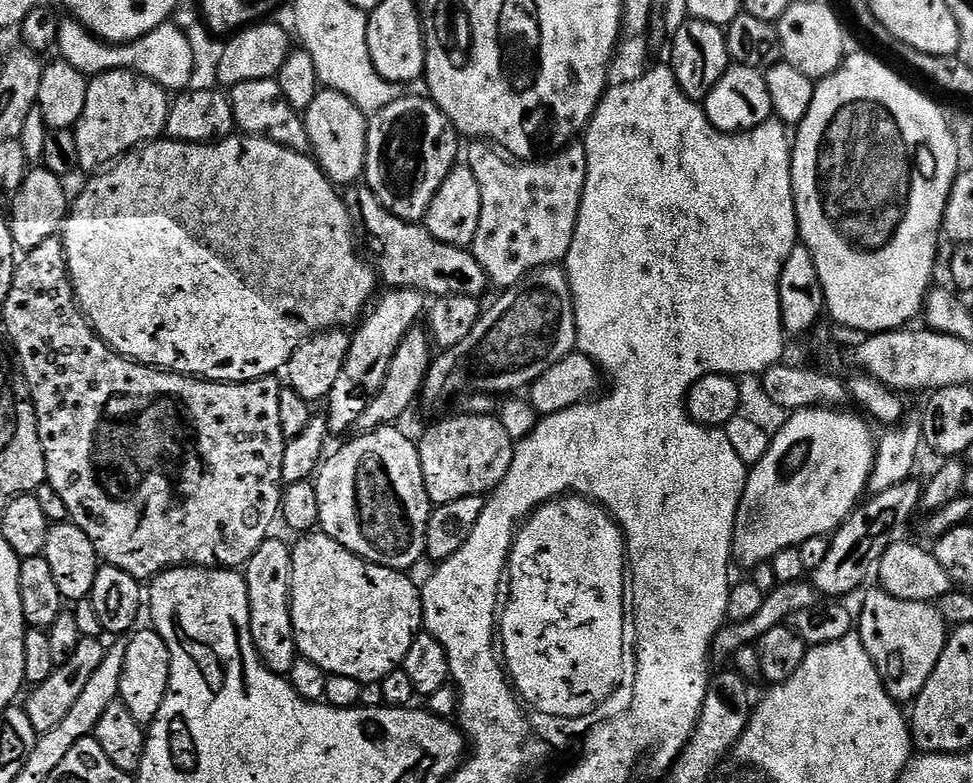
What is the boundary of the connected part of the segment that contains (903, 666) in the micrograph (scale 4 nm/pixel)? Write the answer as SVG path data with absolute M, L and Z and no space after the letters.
M879 586L872 587L863 593L864 605L860 612L858 608L860 641L866 646L872 666L878 670L880 681L893 700L915 701L930 674L934 674L938 658L942 658L942 650L950 635L949 625L945 624L935 603L906 602L902 598L894 598Z

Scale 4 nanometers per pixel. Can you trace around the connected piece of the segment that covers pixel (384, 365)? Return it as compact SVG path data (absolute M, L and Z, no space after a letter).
M394 288L385 293L380 301L377 299L371 305L370 311L359 321L355 329L357 332L351 333L350 354L346 354L342 374L338 374L338 382L334 382L334 390L330 390L326 401L329 433L348 432L356 428L358 418L362 418L366 406L374 402L378 390L382 390L382 382L386 382L386 370L390 370L390 358L394 358L398 342L406 338L410 329L417 327L419 320L416 319L425 315L425 297L414 289Z

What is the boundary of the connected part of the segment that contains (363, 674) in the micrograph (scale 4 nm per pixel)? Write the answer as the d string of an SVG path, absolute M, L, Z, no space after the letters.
M316 530L299 537L292 549L292 621L297 653L322 666L329 676L354 678L359 684L378 684L401 667L410 642L424 628L420 588L403 571L378 566L356 556L334 538Z

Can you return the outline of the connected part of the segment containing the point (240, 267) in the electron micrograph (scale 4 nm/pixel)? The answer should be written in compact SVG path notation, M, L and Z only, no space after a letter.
M233 134L214 144L184 144L180 140L161 138L127 153L89 180L92 181L81 190L80 197L71 201L62 229L64 253L77 304L92 329L119 356L166 372L179 372L182 376L195 376L221 384L245 384L247 380L260 380L279 373L279 368L281 371L287 365L294 350L311 336L331 328L347 329L348 324L355 325L373 299L372 291L378 285L378 277L358 251L344 197L311 155L247 134Z

